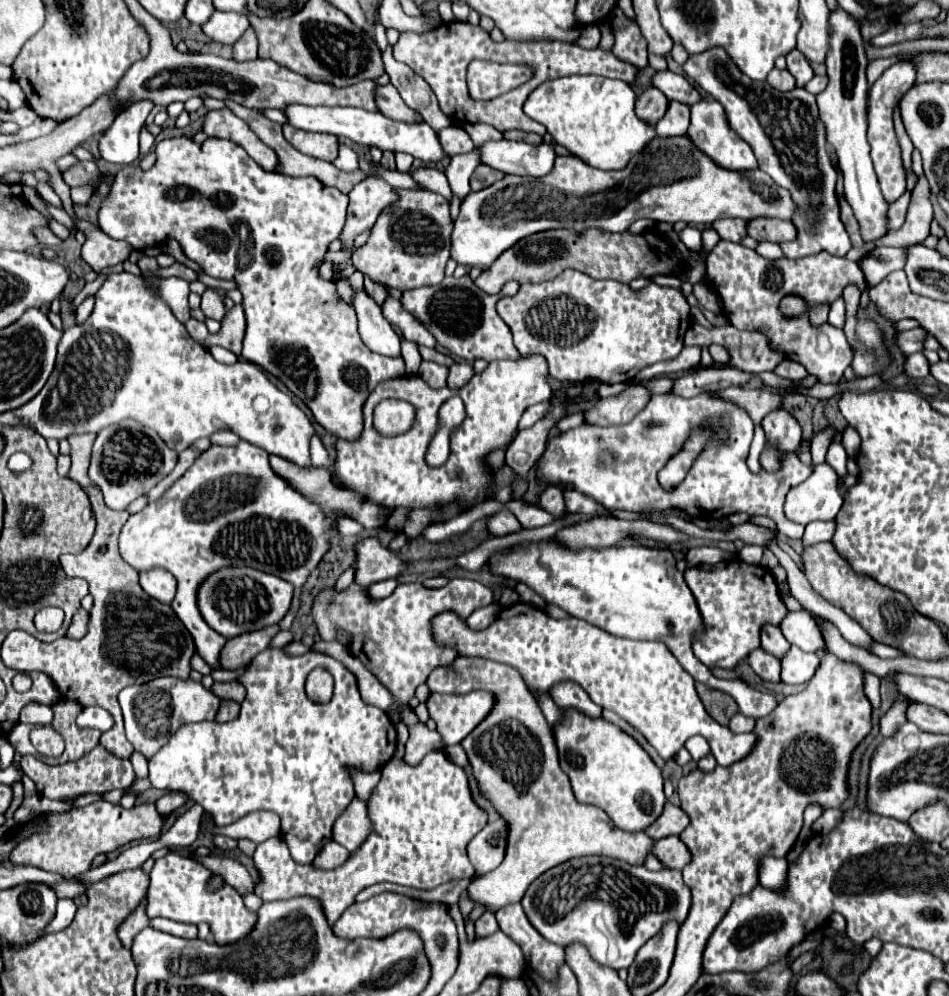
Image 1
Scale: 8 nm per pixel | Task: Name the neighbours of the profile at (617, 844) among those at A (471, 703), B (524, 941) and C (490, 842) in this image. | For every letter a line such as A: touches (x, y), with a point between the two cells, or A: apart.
A: touches (466, 693)
B: touches (507, 906)
C: touches (504, 851)

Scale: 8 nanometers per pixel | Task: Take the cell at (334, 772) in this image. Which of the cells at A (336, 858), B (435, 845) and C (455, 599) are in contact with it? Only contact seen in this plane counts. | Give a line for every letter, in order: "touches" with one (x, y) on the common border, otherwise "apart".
A: touches (320, 849)
B: touches (291, 854)
C: touches (390, 718)

